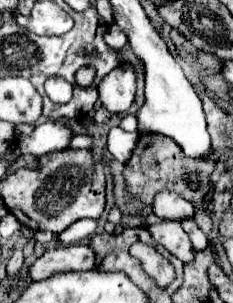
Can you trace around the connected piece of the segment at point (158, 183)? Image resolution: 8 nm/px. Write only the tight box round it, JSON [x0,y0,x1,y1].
[124,137,214,205]

